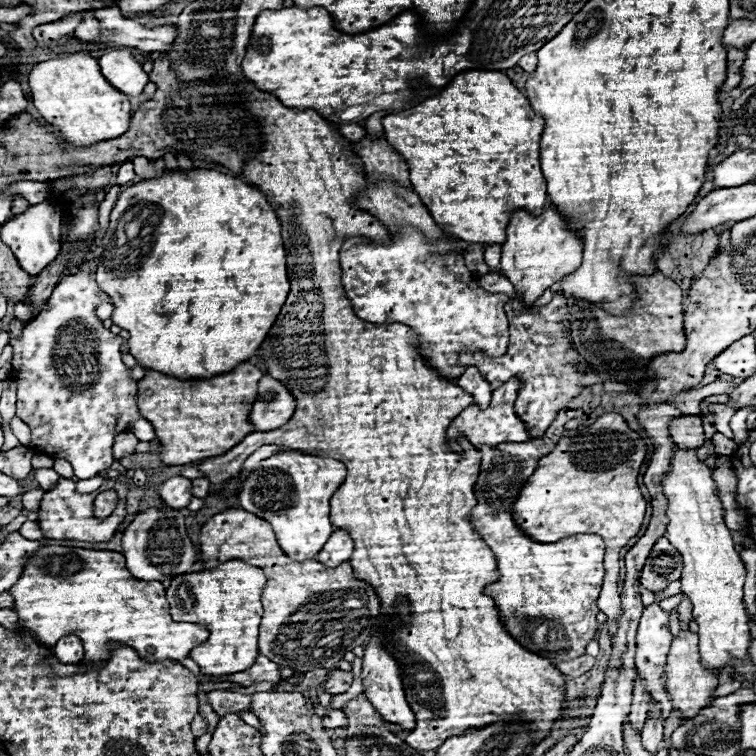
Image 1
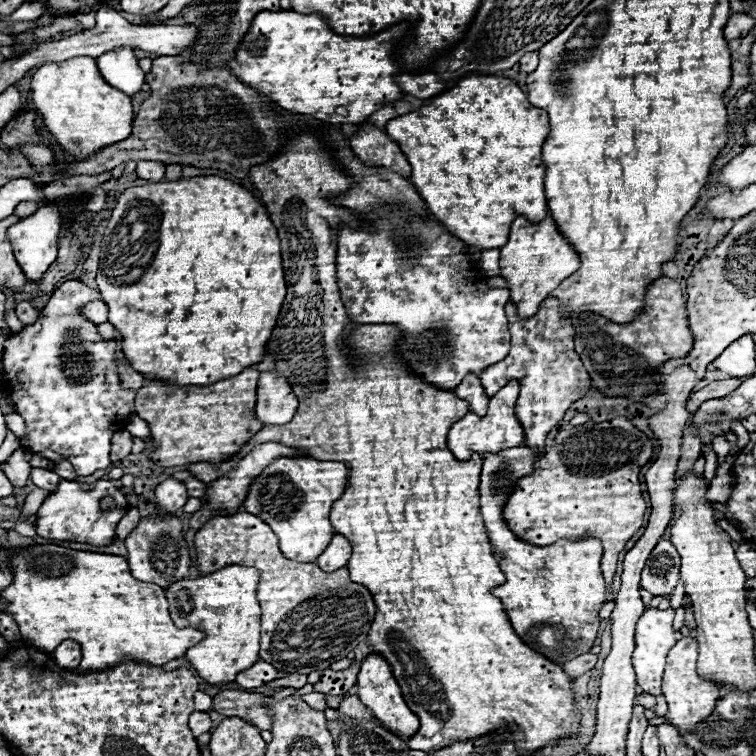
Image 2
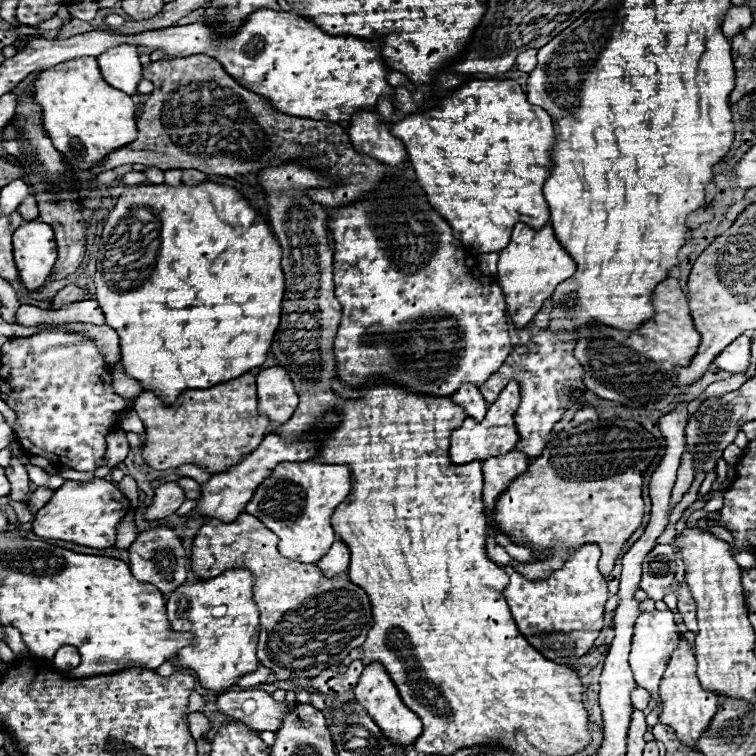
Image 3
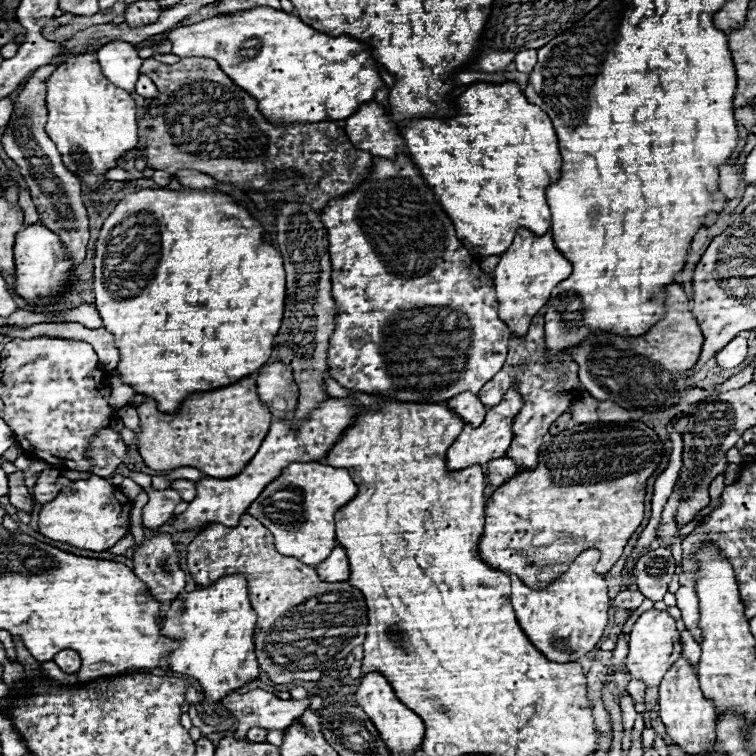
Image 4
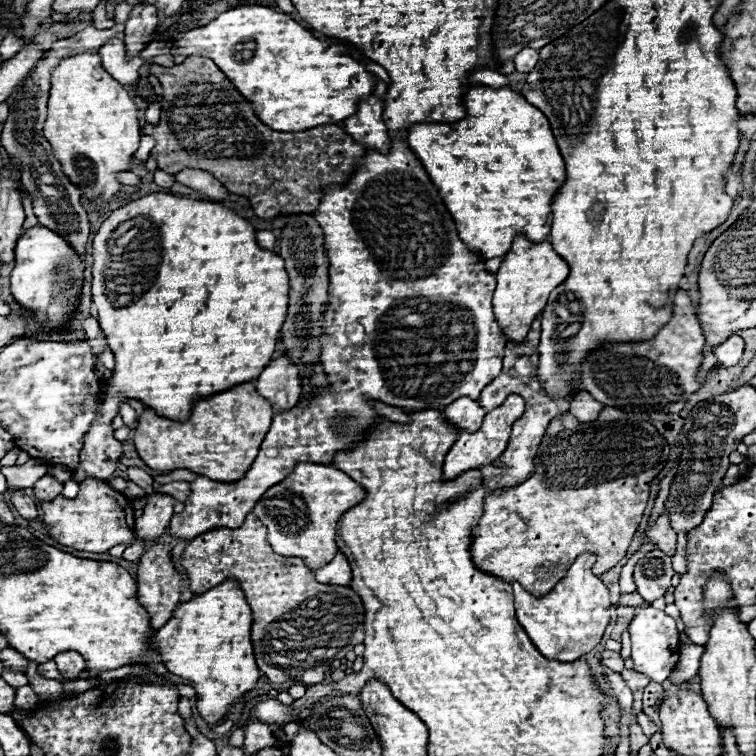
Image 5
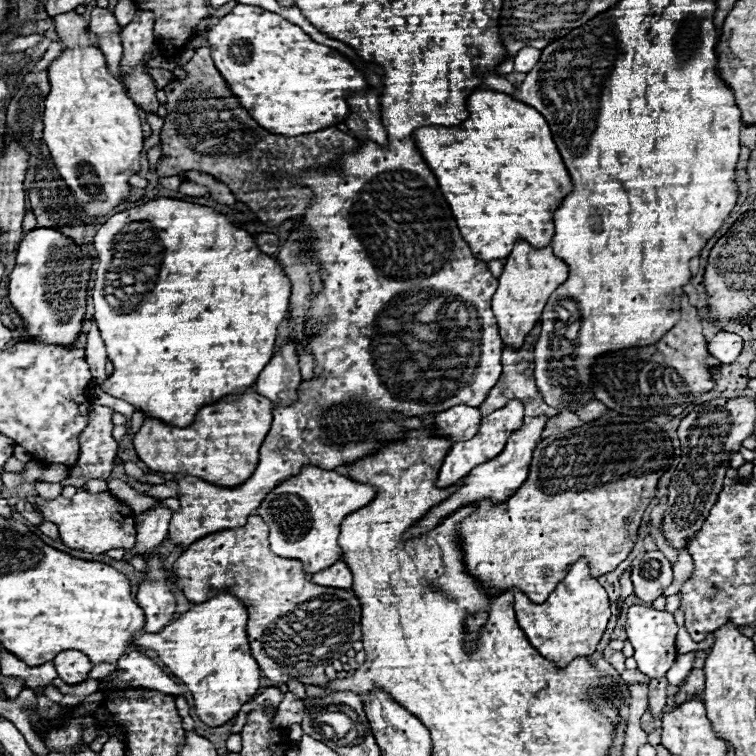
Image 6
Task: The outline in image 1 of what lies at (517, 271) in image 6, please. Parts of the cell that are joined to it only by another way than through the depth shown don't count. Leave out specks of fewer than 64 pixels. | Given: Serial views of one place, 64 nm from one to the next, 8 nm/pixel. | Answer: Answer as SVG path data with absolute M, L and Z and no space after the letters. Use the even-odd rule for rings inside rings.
M552 204L544 208L538 216L526 210L514 210L510 224L506 228L506 242L502 244L502 274L514 284L516 294L526 306L544 294L554 282L578 270L582 262L582 238L574 232L566 220Z

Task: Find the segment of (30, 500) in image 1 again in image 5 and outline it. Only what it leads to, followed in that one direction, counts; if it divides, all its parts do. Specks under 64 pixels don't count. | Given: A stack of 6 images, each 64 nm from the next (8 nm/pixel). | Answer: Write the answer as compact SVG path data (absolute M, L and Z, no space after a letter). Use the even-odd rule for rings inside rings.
M44 474L36 484L34 484L34 496L40 502L50 502L62 492L62 482L58 482L54 476Z

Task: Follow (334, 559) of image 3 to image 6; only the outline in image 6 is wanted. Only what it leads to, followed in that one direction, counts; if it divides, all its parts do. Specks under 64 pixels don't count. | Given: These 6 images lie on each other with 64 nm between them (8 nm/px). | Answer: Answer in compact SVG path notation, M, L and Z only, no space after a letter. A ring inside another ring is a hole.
M338 560L330 568L324 568L316 574L312 574L312 582L320 586L332 586L332 588L344 588L350 590L352 586L352 572L344 564L344 560Z

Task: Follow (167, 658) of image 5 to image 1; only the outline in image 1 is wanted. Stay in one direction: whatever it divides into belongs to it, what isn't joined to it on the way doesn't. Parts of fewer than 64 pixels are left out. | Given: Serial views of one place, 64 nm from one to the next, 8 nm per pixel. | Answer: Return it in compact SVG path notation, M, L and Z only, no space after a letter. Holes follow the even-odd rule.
M228 560L216 568L202 572L188 572L174 576L166 598L176 622L204 624L210 630L206 644L196 646L190 658L208 676L230 676L248 670L258 654L258 626L262 618L262 590L266 576L262 568L250 566L242 560Z

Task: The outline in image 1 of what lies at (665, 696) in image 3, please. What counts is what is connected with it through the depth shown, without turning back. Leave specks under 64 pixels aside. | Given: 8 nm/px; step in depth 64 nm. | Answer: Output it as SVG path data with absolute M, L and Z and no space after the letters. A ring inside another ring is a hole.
M690 628L680 630L678 636L672 640L670 646L670 654L668 654L668 662L666 662L666 692L672 700L672 706L680 710L682 718L694 718L702 708L710 706L710 698L712 692L718 686L718 672L716 670L708 670L700 664L700 652L698 652L698 634L692 632Z

